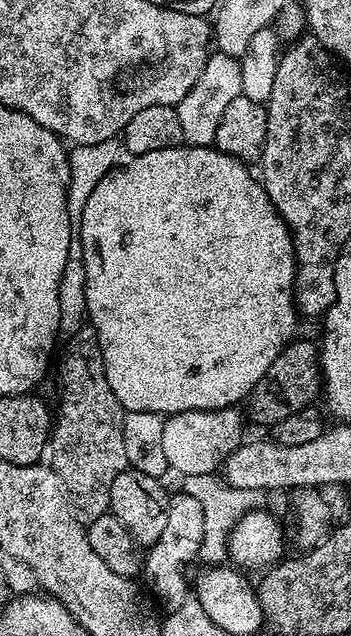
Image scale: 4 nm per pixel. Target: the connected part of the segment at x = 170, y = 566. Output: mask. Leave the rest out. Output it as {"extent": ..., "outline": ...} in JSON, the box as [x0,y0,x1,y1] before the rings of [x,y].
{"extent":[143,490,205,613],"outline":[[[182,490],[171,494],[168,523],[161,532],[161,539],[148,547],[143,558],[143,577],[166,613],[171,613],[191,594],[189,578],[185,572],[189,562],[196,561],[204,542],[205,514],[201,502]]]}

